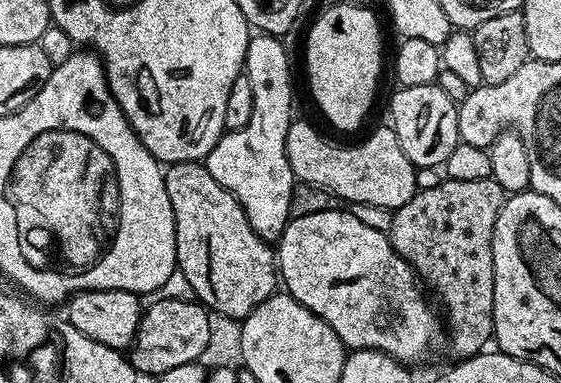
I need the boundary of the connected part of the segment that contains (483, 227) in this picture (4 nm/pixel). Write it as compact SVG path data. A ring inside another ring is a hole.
M491 176L486 178L477 178L471 182L458 182L457 180L449 180L444 178L440 185L433 186L430 189L417 190L410 198L410 202L406 202L398 209L395 209L392 214L392 225L387 232L388 241L394 246L397 254L406 261L410 267L420 277L421 281L430 289L431 295L438 301L439 307L444 307L443 315L446 317L446 332L452 335L452 352L456 358L467 358L476 356L480 352L485 351L489 347L490 341L493 339L492 327L494 326L494 254L492 253L492 243L494 242L494 222L498 222L498 214L502 210L506 193L502 186L498 186L498 182L492 179Z

